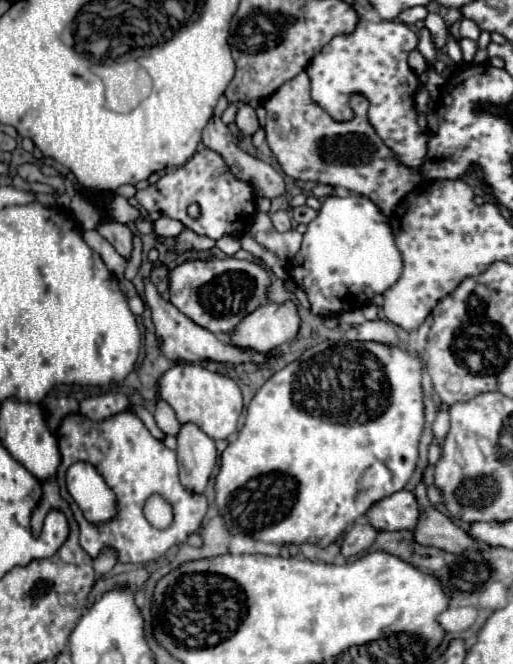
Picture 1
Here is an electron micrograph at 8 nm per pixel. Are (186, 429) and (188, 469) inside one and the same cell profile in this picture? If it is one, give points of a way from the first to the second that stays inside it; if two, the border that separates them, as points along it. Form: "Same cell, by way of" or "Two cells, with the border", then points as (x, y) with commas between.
Same cell, by way of (186, 449)

